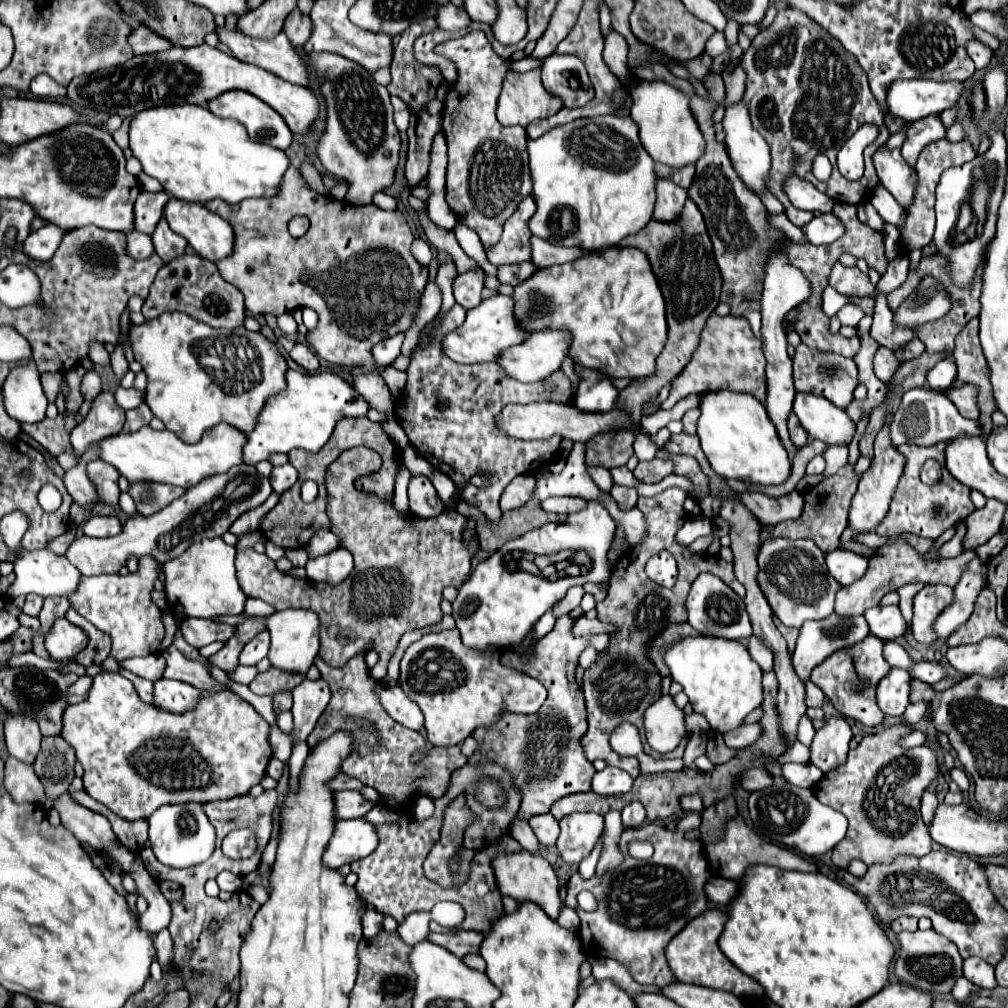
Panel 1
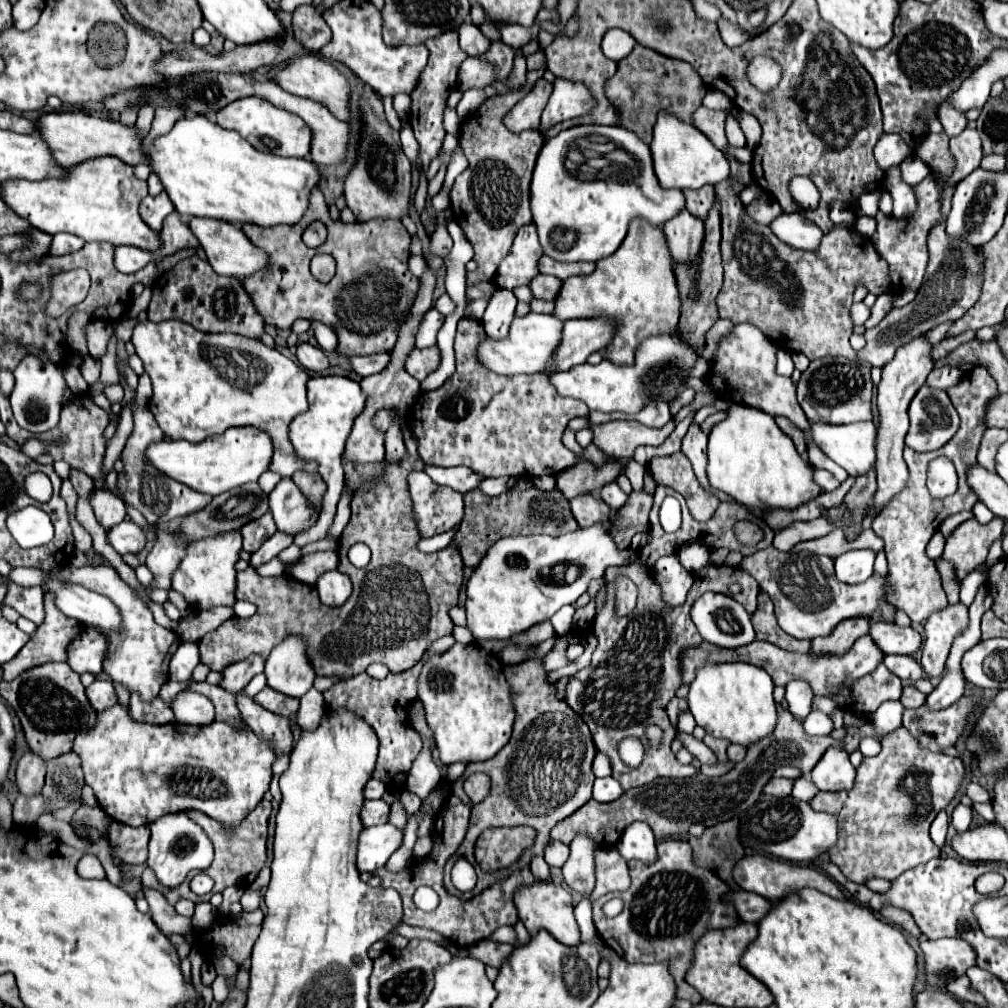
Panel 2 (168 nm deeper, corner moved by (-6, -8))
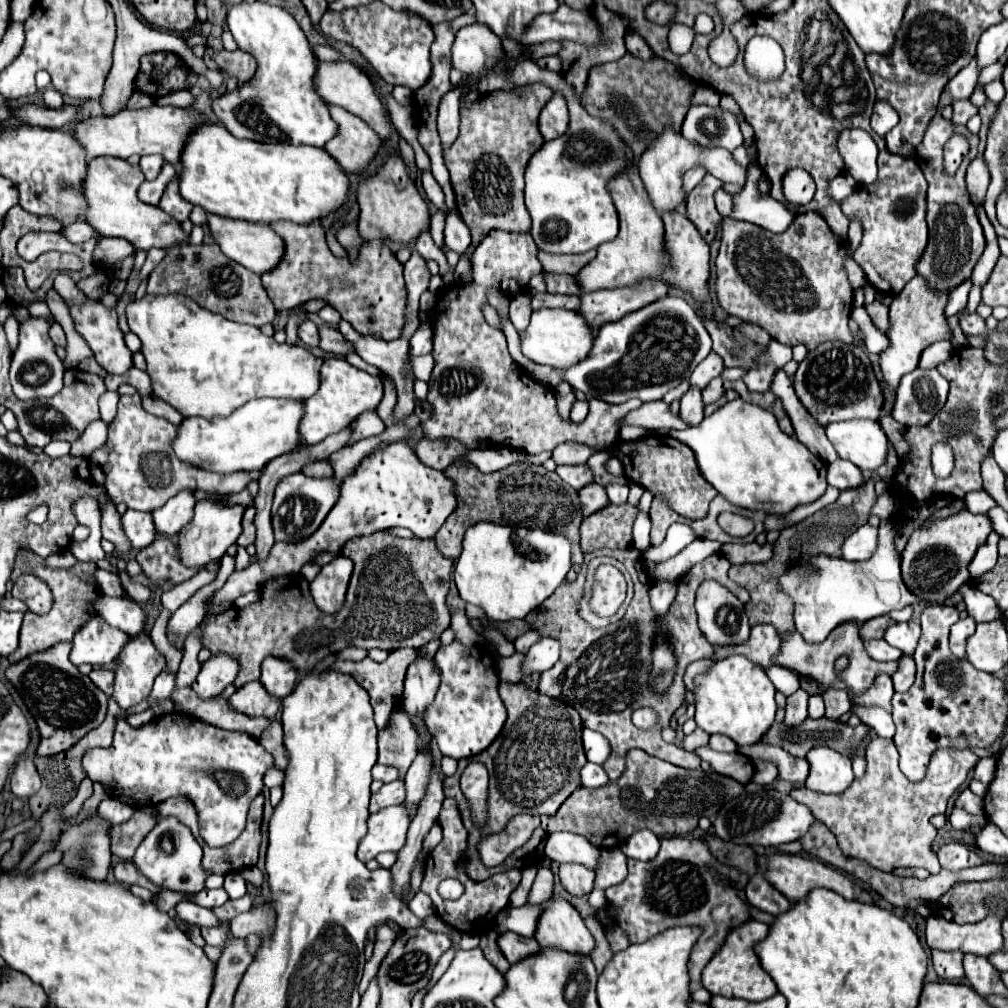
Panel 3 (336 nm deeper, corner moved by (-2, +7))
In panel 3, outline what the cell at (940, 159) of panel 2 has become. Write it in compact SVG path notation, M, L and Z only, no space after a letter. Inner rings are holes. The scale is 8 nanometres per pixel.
M942 92L937 108L937 114L924 134L922 144L916 148L916 164L922 168L926 180L928 180L928 212L926 212L926 222L928 222L928 230L930 230L930 238L928 238L928 246L920 258L920 262L916 264L918 274L926 278L928 286L938 288L938 290L952 290L956 288L960 282L964 282L966 278L970 278L972 268L976 266L978 258L984 252L986 240L984 240L984 232L982 226L978 222L976 216L976 208L974 204L970 204L970 200L966 200L966 166L976 158L976 148L978 148L978 136L970 134L966 126L956 126L950 120L945 119L941 112L942 109L951 104L951 99L946 93ZM952 134L964 134L970 140L970 154L964 160L964 164L960 166L960 170L956 172L956 176L946 176L942 172L942 148L946 144L946 140Z

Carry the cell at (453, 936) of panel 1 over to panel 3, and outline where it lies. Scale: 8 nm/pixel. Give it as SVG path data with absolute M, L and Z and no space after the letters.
M504 932L502 936L498 936L498 946L510 964L516 964L526 956L534 956L540 952L540 944L534 938L524 938L514 932Z

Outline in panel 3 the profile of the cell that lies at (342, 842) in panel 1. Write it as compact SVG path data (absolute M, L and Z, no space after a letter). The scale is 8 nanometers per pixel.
M406 806L382 808L378 814L368 818L368 834L358 846L358 860L368 862L384 850L398 852L406 844L406 832L410 826L410 816Z

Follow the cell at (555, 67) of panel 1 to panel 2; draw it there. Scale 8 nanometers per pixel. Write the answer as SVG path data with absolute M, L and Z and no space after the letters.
M556 79L550 101L542 113L540 129L548 129L560 121L588 115L596 107L592 91L584 83L574 83L572 79Z

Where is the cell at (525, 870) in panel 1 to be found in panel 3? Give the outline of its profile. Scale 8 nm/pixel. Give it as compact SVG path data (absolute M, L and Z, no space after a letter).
M552 898L540 916L536 940L540 946L558 948L570 954L590 956L594 950L594 938L584 926L584 920L576 908L564 898Z

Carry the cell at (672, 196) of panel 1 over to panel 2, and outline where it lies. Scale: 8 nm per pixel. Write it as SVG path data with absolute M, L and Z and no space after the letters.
M682 209L674 219L662 225L666 235L666 243L670 247L672 257L678 263L694 263L700 253L702 237L704 237L704 221L690 215L690 211Z

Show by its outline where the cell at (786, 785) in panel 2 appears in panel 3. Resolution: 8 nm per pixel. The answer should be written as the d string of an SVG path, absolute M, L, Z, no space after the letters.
M762 741L738 748L738 752L754 761L757 759L766 760L776 764L778 768L778 778L788 780L788 782L804 782L810 774L810 764L806 758L796 758L790 756L790 752L784 752L782 748L770 746Z

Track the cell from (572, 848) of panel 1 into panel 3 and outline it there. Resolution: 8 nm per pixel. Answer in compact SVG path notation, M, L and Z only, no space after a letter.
M562 864L560 866L560 880L568 894L572 896L588 896L594 888L594 872L580 866L580 864Z

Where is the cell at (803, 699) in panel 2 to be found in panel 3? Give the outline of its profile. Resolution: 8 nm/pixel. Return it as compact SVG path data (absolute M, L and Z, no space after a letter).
M800 688L800 690L796 690L796 692L788 698L786 718L784 718L786 726L798 726L798 724L802 724L802 720L808 718L806 706L808 706L808 694Z

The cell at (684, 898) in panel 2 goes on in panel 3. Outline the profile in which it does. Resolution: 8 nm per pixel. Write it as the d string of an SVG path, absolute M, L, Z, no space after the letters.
M664 838L660 852L650 862L628 860L628 878L606 890L606 898L610 906L618 908L616 924L630 936L632 944L644 942L658 932L664 932L674 926L702 926L704 934L698 938L694 952L690 956L690 978L692 990L700 988L700 974L710 958L722 948L726 936L734 926L742 926L750 916L750 906L738 896L738 890L746 886L748 874L740 872L736 880L736 888L724 888L706 866L718 866L720 862L712 856L708 844L704 840L690 838Z

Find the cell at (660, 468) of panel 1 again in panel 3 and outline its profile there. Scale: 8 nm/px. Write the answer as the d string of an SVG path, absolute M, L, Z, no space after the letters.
M630 504L614 506L594 512L580 524L580 546L584 552L598 548L626 550L632 546L632 524L638 510Z

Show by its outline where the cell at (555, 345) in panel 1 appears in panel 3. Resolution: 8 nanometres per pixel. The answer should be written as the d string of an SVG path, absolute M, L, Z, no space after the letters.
M642 280L642 284L614 288L614 290L598 290L580 294L582 306L580 314L592 328L600 328L606 322L616 322L628 312L634 312L662 296L666 296L668 286L660 280Z

